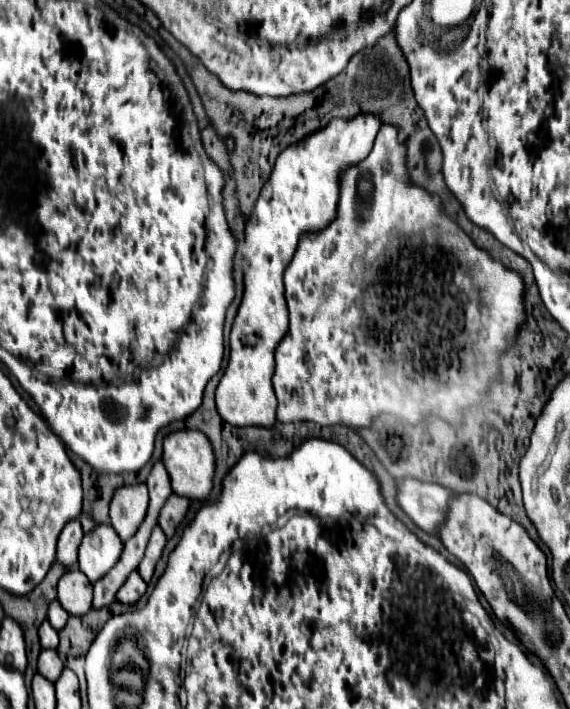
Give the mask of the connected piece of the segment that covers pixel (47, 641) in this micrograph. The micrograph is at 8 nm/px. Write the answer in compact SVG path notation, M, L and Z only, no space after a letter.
M44 620L38 628L40 632L40 644L42 648L56 648L58 646L58 632L52 628L52 624L48 620Z

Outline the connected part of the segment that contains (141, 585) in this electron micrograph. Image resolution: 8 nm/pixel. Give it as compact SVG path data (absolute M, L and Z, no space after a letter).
M134 570L128 580L124 582L124 586L118 590L116 600L124 602L124 604L134 604L142 594L146 592L146 582L140 578L140 574Z

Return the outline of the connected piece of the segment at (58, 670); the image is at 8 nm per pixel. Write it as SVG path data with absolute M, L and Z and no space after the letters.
M42 650L40 658L38 658L38 672L42 676L46 676L48 680L56 682L60 678L64 670L64 664L60 662L60 656L56 654L56 650Z

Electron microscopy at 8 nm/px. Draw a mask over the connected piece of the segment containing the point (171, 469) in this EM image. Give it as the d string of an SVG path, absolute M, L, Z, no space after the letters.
M178 430L164 438L164 454L162 462L170 474L172 490L178 496L188 500L206 500L214 486L214 470L216 470L216 454L212 450L212 442L200 430Z

